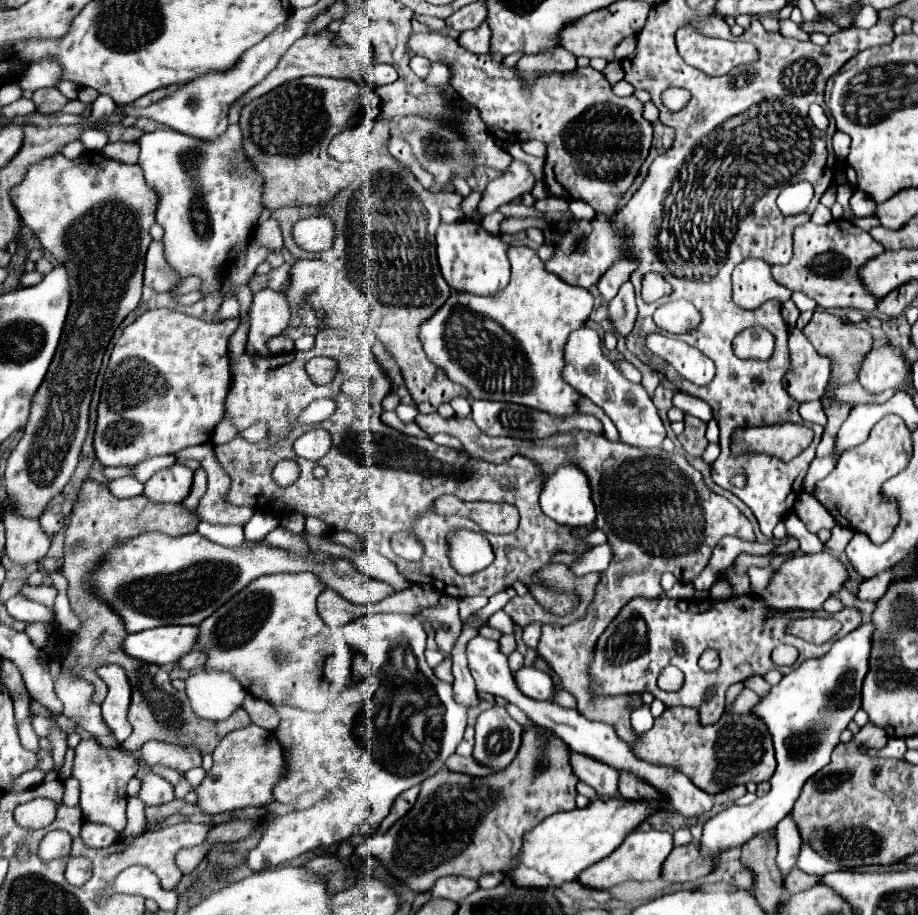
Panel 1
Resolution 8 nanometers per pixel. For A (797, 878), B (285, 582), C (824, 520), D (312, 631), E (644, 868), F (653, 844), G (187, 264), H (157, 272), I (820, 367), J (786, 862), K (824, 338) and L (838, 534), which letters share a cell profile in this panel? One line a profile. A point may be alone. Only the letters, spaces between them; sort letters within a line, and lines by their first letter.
A
B D
C
E F
G
H
I
J
K
L

